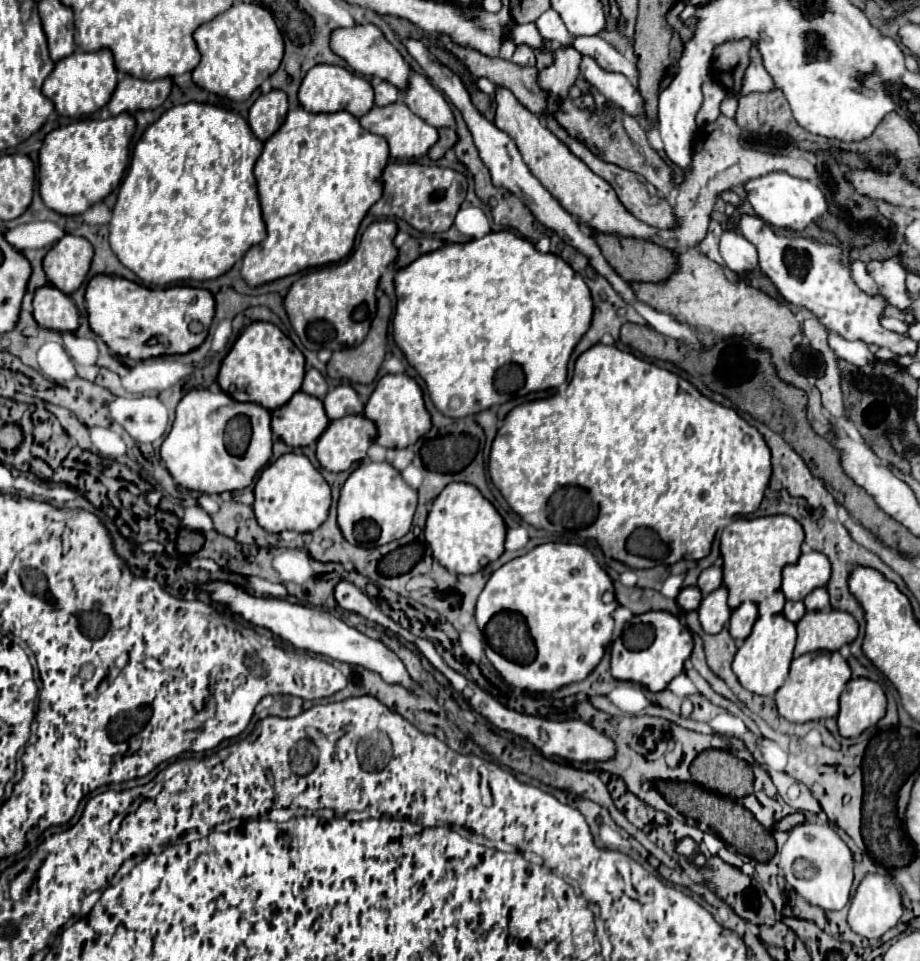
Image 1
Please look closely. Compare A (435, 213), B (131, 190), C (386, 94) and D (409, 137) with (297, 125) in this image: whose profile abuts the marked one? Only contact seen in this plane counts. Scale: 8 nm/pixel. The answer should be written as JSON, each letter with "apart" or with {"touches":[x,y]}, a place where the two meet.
{"A":{"touches":[381,183]},"B":{"touches":[257,192]},"C":"apart","D":{"touches":[377,135]}}

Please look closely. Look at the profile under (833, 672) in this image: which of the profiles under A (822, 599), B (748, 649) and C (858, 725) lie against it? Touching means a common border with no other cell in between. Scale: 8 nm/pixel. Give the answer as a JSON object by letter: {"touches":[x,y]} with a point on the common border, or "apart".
{"A":"apart","B":{"touches":[787,678]},"C":{"touches":[840,696]}}

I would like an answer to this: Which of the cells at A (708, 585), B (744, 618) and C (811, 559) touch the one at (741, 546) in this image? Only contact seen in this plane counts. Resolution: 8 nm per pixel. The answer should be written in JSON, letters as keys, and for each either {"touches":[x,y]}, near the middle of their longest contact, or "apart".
{"A":{"touches":[722,575]},"B":{"touches":[743,602]},"C":{"touches":[784,567]}}

